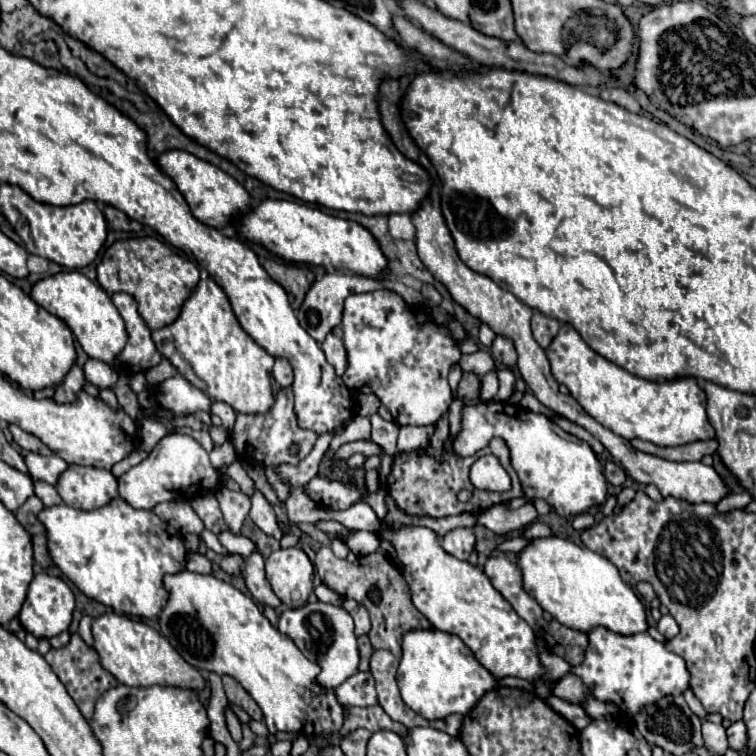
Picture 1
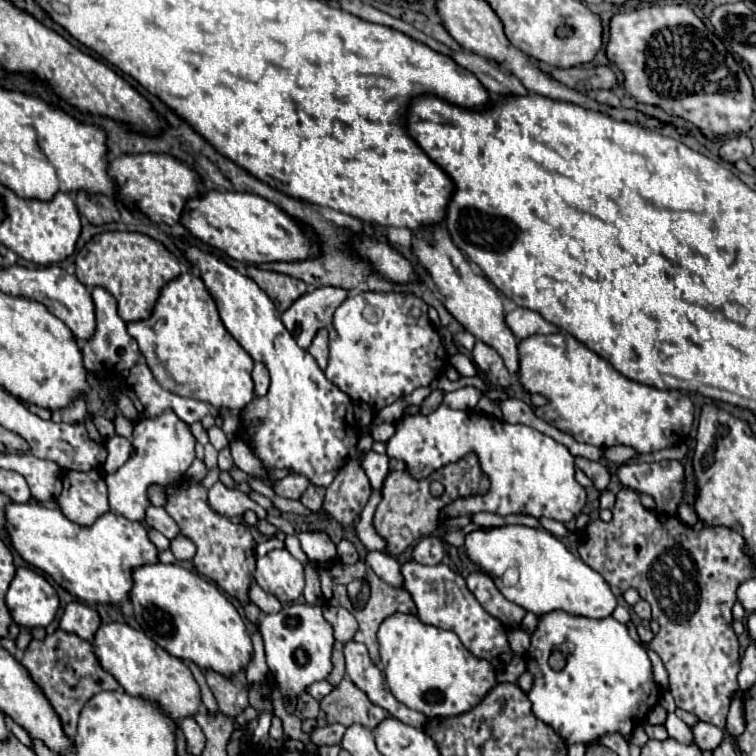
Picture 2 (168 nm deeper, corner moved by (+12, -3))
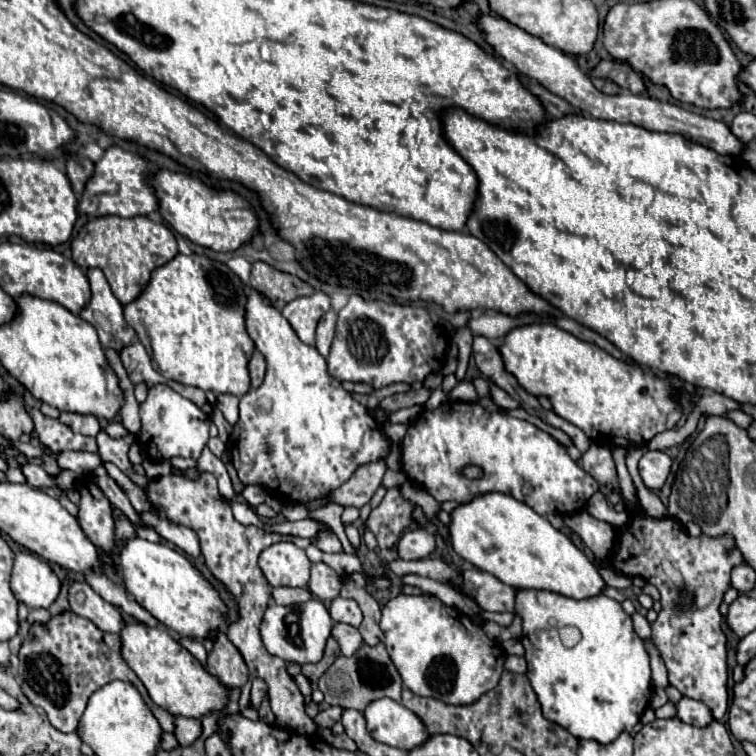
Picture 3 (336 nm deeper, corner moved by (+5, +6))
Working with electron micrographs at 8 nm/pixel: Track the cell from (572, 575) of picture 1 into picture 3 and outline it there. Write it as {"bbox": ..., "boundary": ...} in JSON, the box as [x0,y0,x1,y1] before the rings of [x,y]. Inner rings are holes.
{"bbox":[449,491,605,599],"boundary":[[[499,491],[477,495],[469,503],[461,503],[451,511],[449,543],[465,561],[473,563],[481,571],[495,575],[499,581],[515,589],[547,589],[571,599],[587,599],[599,595],[605,587],[605,581],[601,579],[597,567],[571,543],[565,533],[557,531],[543,515],[535,513],[529,505]]]}

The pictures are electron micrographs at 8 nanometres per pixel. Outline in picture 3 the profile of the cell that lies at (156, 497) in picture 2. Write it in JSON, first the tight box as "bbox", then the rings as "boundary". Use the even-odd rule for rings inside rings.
{"bbox":[97,433,147,487],"boundary":[[[99,433],[97,435],[97,445],[99,445],[99,455],[103,461],[111,461],[117,467],[121,467],[139,487],[147,487],[147,477],[145,475],[135,475],[133,473],[133,465],[130,463],[128,451],[131,445],[136,441],[135,435],[127,435],[123,439],[113,439],[107,433]]]}

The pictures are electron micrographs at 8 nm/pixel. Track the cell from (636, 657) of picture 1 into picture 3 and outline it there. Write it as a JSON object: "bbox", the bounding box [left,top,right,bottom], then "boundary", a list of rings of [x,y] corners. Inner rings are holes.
{"bbox":[515,589,651,743],"boundary":[[[517,589],[515,593],[515,615],[523,621],[523,635],[521,643],[525,647],[527,659],[527,677],[539,697],[543,707],[543,715],[567,729],[577,739],[593,739],[599,743],[615,741],[623,731],[631,731],[639,715],[649,705],[651,697],[651,669],[649,669],[649,655],[645,651],[643,639],[635,637],[631,617],[623,611],[621,603],[605,597],[595,595],[589,599],[571,599],[551,591],[537,591],[537,589]],[[561,627],[577,627],[581,631],[581,641],[567,649],[561,645],[557,629]]]}

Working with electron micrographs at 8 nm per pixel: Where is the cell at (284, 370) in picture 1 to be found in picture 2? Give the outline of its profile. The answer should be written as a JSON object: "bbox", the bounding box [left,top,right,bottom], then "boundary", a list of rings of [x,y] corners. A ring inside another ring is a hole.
{"bbox":[252,362,270,396],"boundary":[[[256,362],[256,364],[254,364],[252,380],[254,380],[254,392],[256,392],[258,396],[266,396],[268,386],[270,386],[270,374],[268,374],[268,368],[266,368],[262,362]]]}

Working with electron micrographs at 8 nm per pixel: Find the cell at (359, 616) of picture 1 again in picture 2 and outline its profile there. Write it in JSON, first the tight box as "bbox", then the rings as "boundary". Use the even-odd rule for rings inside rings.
{"bbox":[324,606,358,642],"boundary":[[[324,606],[324,618],[334,628],[334,638],[338,642],[350,642],[358,630],[356,618],[342,606]]]}

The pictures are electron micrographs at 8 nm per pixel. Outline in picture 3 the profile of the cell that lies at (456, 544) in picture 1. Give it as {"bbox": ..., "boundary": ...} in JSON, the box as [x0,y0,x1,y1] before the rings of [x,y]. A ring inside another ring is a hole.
{"bbox":[397,529,435,561],"boundary":[[[405,529],[399,543],[397,543],[397,555],[399,559],[411,561],[411,559],[423,559],[429,557],[435,549],[435,539],[423,529]]]}

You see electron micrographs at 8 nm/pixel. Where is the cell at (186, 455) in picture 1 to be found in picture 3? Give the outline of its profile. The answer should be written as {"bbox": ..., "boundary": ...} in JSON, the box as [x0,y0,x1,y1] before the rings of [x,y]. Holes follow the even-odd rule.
{"bbox":[137,385,211,459],"boundary":[[[155,385],[149,389],[147,399],[139,405],[139,411],[141,411],[143,427],[137,439],[143,447],[147,447],[149,457],[153,459],[171,459],[171,457],[197,459],[203,453],[209,441],[211,417],[203,413],[193,401],[181,397],[167,385]]]}

